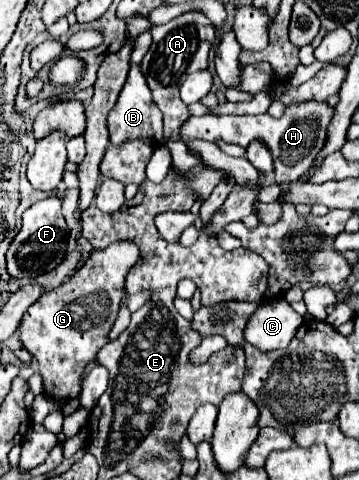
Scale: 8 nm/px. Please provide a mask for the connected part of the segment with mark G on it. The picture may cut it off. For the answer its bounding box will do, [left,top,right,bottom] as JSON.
[19,242,139,402]

